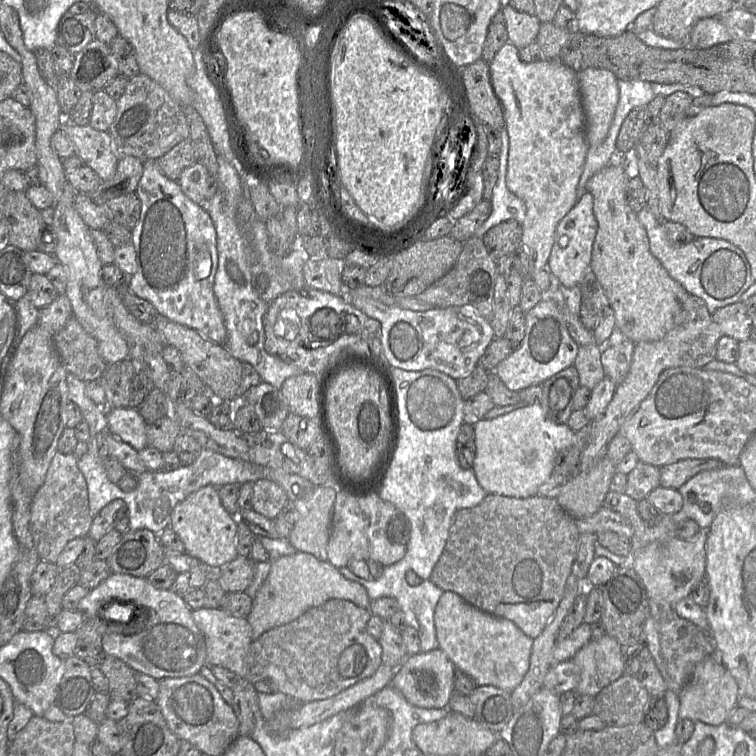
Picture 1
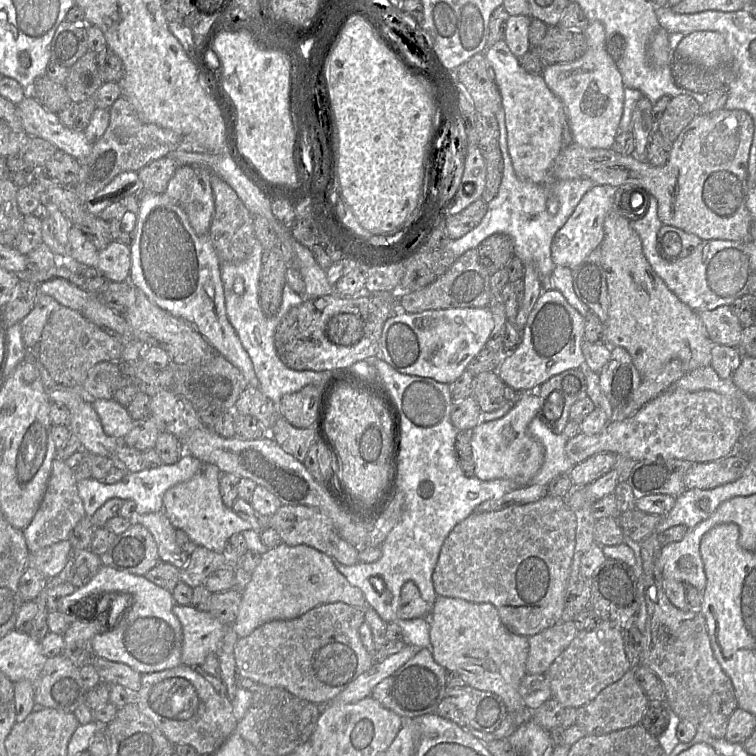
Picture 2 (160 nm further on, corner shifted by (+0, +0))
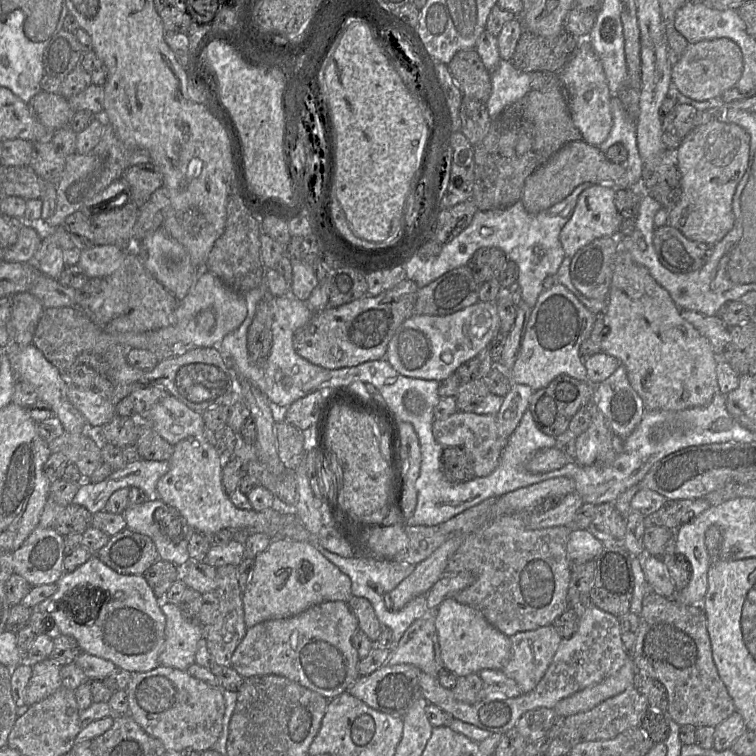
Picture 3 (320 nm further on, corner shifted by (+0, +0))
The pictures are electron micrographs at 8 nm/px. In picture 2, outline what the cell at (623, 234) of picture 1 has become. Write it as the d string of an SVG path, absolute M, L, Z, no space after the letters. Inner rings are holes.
M615 209L604 220L604 239L600 248L609 297L608 318L604 323L602 340L610 347L619 346L627 350L641 376L661 369L672 359L681 360L686 373L711 365L713 343L698 313L683 303L653 270L630 220Z

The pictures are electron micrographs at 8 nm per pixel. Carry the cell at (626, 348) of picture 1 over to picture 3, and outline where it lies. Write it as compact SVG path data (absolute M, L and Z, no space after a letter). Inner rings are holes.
M622 364L607 379L596 385L596 398L597 407L612 432L623 439L638 426L646 411Z

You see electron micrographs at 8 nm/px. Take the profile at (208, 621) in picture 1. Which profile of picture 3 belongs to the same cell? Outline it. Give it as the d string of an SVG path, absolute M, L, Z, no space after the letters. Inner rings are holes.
M163 600L160 607L166 617L166 626L159 665L187 670L195 663L197 644L205 638L205 628L198 621L186 619L177 604Z

